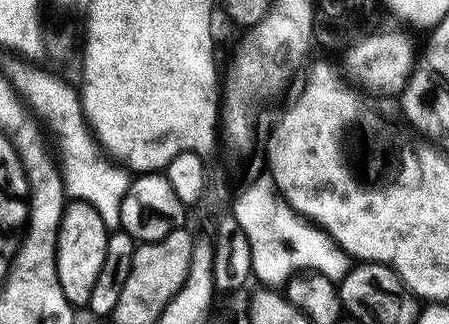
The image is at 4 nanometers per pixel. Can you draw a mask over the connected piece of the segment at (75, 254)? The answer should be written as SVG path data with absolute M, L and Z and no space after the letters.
M71 200L65 203L62 222L58 226L58 279L64 296L75 308L90 305L92 288L96 285L96 276L100 276L100 267L104 265L104 252L108 231L100 213L87 202Z

